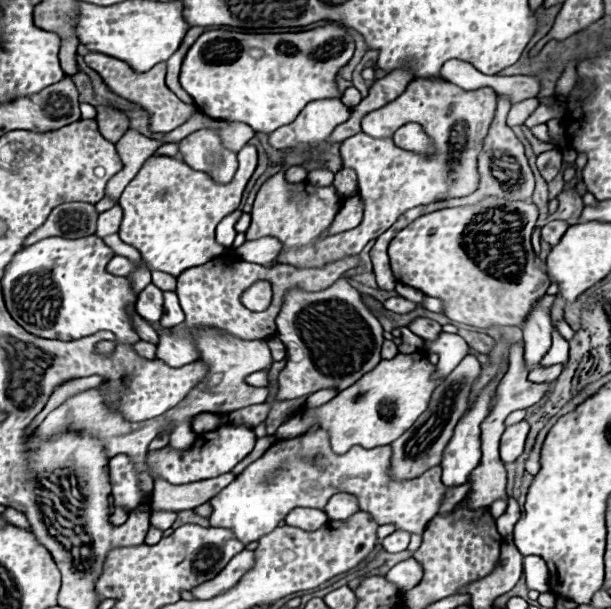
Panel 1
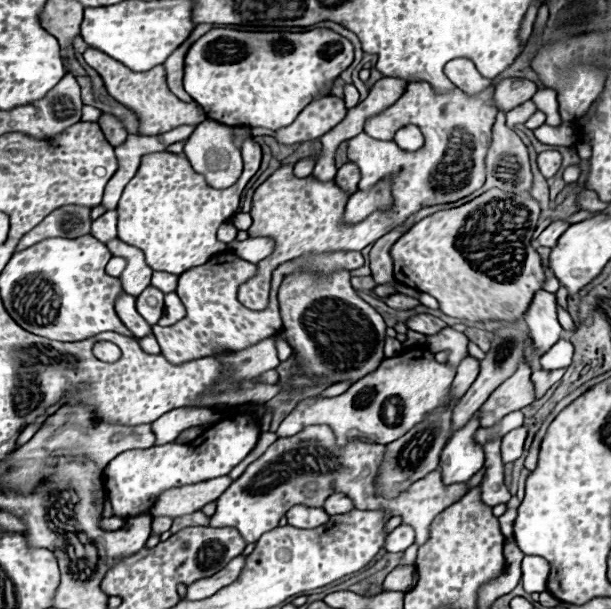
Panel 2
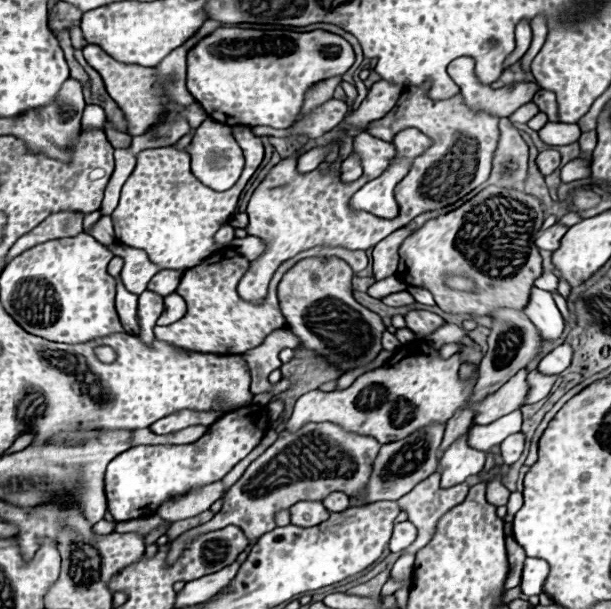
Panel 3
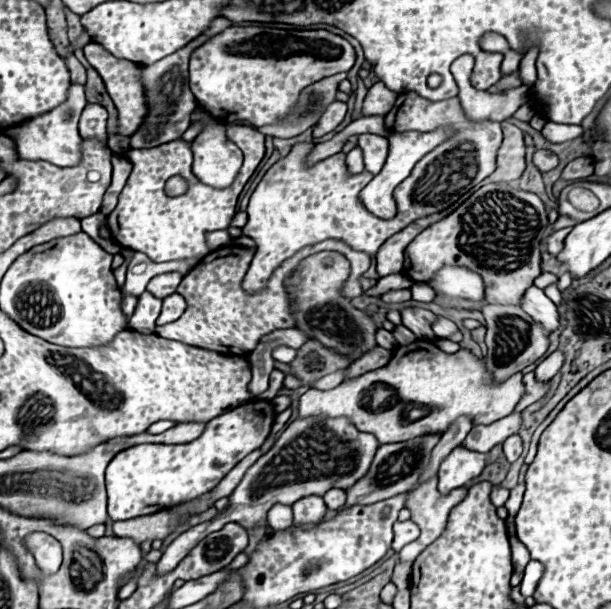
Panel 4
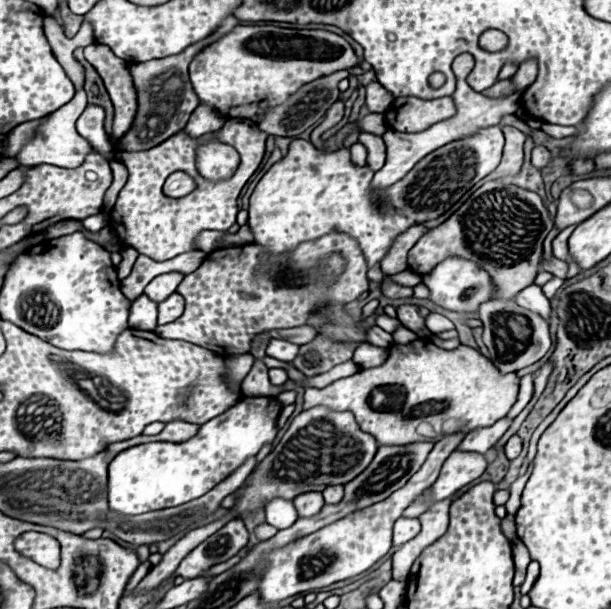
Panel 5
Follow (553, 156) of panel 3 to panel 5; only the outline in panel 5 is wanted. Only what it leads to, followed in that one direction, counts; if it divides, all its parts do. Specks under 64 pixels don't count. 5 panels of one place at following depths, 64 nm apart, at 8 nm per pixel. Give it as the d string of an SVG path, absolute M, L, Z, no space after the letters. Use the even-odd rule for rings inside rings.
M536 146L532 150L532 164L536 168L546 168L550 162L552 162L552 156L550 156L550 152L544 146Z

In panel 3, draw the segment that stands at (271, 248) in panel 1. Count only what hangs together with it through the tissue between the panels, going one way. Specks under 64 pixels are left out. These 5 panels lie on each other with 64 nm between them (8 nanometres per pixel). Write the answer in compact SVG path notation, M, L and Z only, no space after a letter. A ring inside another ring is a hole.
M246 236L246 238L234 238L230 244L230 248L234 248L238 254L242 254L244 258L248 258L250 262L254 258L260 258L266 252L266 244L256 238L256 236Z

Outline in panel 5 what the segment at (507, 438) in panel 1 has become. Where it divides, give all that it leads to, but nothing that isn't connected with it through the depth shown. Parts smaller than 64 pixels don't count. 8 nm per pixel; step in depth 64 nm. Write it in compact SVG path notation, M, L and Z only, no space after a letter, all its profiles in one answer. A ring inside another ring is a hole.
M514 434L508 442L506 442L506 446L504 446L504 452L506 452L506 456L508 456L508 460L514 460L514 458L518 458L518 454L520 454L520 450L522 450L522 440Z

